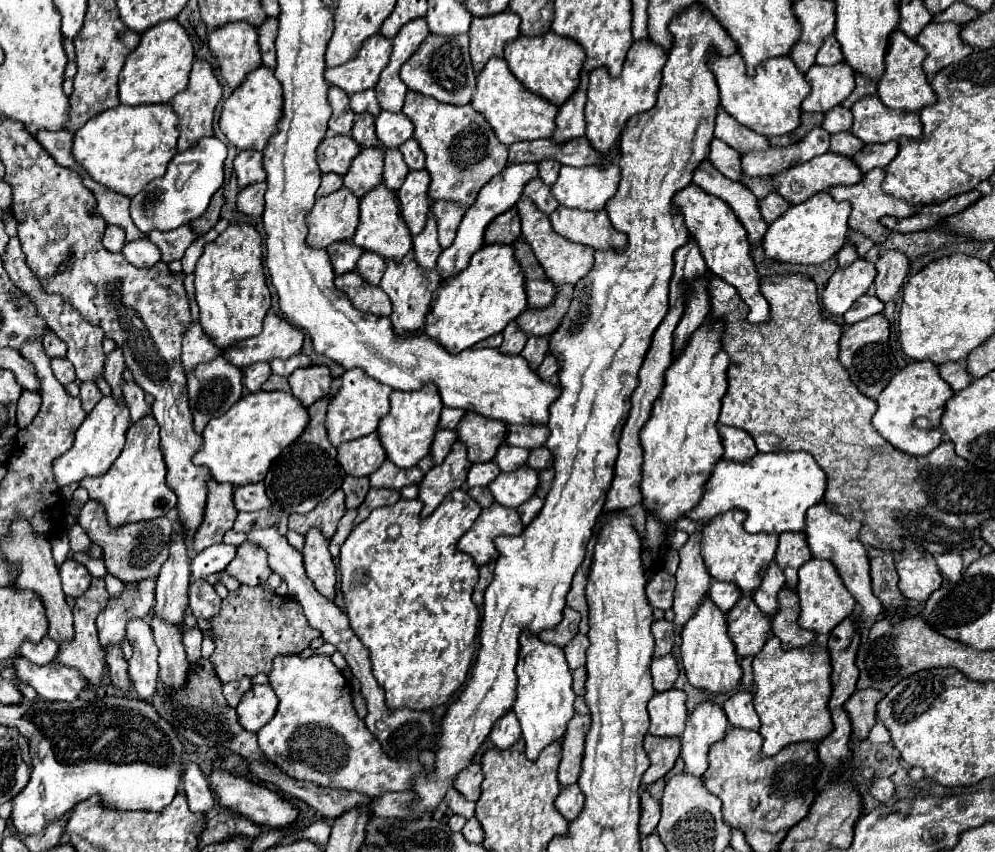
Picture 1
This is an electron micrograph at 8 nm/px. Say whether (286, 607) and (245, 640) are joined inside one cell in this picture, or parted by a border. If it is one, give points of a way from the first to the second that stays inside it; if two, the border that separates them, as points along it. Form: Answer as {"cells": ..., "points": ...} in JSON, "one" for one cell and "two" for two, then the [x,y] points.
{"cells":"one","points":[[277,624],[254,630]]}

